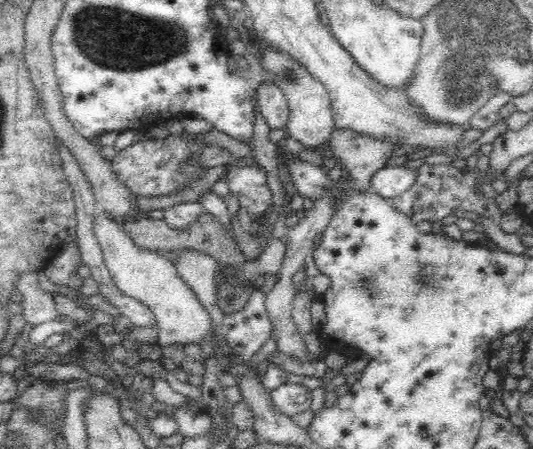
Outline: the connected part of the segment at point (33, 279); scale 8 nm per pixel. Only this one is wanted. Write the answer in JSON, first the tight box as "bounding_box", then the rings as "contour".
{"bounding_box":[16,272,60,327],"contour":[[[35,272],[23,273],[19,276],[16,287],[23,296],[22,316],[26,323],[29,323],[32,327],[53,321],[55,317],[60,315],[57,312],[53,295],[40,287]]]}

